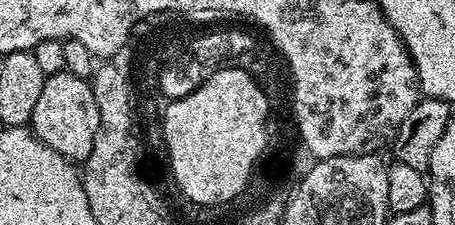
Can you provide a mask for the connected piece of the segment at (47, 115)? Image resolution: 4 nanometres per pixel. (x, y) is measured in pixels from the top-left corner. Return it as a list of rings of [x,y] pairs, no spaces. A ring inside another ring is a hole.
[[[67,71],[45,77],[42,96],[34,107],[34,115],[30,122],[30,128],[38,140],[46,143],[46,147],[50,147],[58,155],[65,157],[66,160],[73,163],[83,163],[90,155],[90,151],[93,150],[94,137],[98,133],[98,127],[98,105],[95,103],[94,91],[89,78],[79,77]]]

